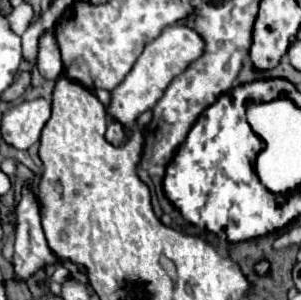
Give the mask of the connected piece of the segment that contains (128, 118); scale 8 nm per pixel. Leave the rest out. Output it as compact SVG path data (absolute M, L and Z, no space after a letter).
M186 23L168 25L162 29L162 33L144 47L144 53L134 63L132 71L126 75L126 79L112 91L112 103L108 107L108 113L120 121L124 127L134 127L134 121L140 113L152 109L156 101L164 95L166 87L172 83L174 77L178 77L194 59L200 59L204 51L204 39L198 35L192 27Z

